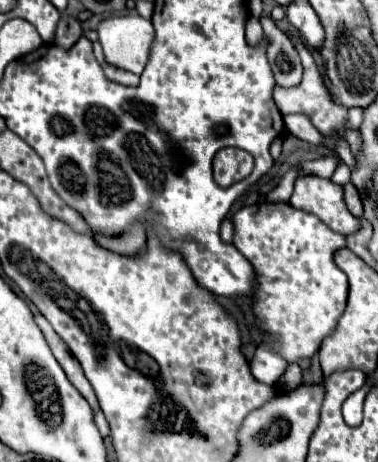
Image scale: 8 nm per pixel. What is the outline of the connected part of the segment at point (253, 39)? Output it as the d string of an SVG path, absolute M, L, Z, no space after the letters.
M249 17L247 19L247 43L249 45L259 45L261 39L263 39L263 29L261 29L259 19Z

